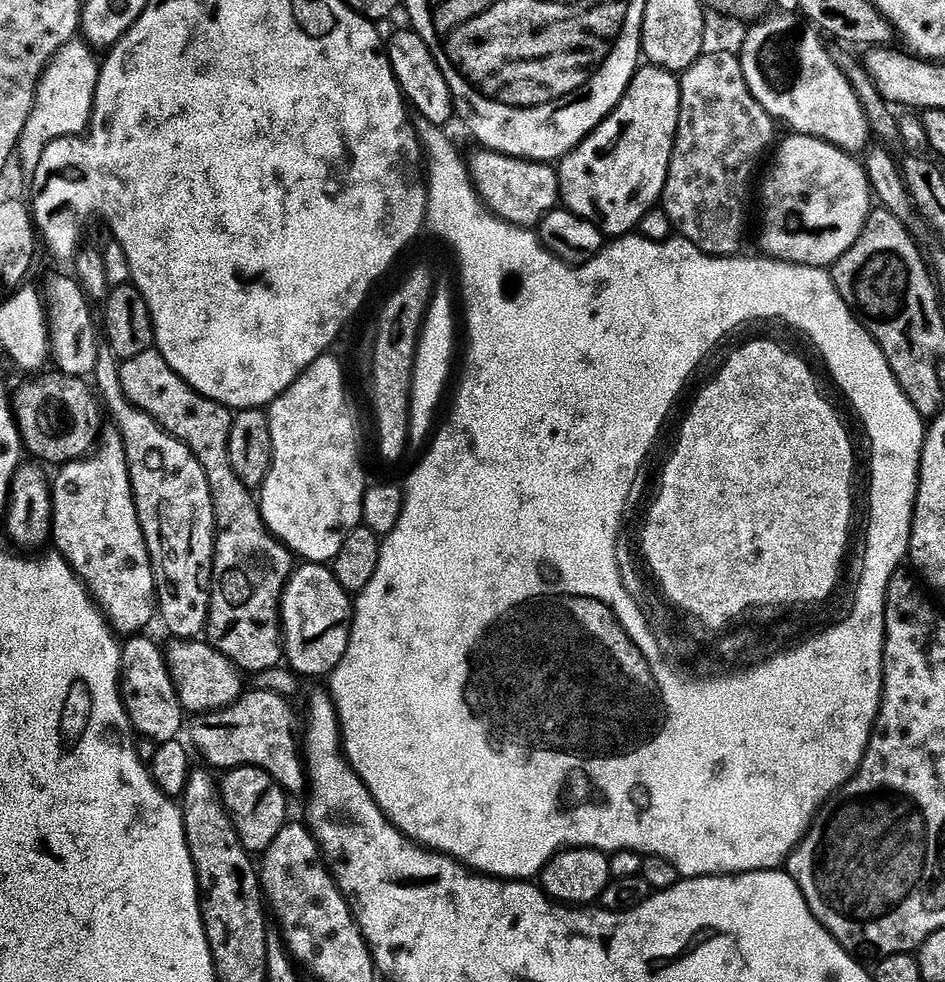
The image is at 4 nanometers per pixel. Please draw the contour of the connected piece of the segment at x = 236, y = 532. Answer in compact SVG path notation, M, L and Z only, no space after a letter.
M155 350L138 354L138 358L123 361L120 364L120 385L124 396L133 406L153 416L171 436L176 436L186 446L190 446L198 462L202 462L202 470L206 470L206 478L212 487L212 504L216 507L216 556L212 559L212 578L215 586L284 590L284 585L294 571L294 563L292 564L294 553L272 535L260 513L257 497L234 474L228 457L233 409L198 394L168 365L166 358L162 358L162 354Z

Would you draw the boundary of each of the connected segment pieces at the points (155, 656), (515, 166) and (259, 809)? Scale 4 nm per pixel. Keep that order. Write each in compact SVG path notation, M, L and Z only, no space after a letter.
M132 638L129 644L125 643L122 648L120 657L120 695L124 698L124 705L128 711L128 717L132 723L133 729L141 737L144 736L148 740L153 740L153 745L159 746L177 739L181 734L180 731L185 731L186 713L180 704L180 699L176 697L176 687L172 684L172 675L168 672L166 656L163 651L160 652L148 640L140 640L144 638Z
M476 150L466 160L472 185L480 195L484 205L495 216L519 228L532 230L539 225L542 217L550 214L561 203L560 174L551 163L543 160L523 160L507 156L501 152Z
M234 768L223 773L224 781L218 785L221 800L228 812L228 817L234 822L238 838L249 854L263 854L278 838L285 824L289 823L288 800L289 793L261 768Z

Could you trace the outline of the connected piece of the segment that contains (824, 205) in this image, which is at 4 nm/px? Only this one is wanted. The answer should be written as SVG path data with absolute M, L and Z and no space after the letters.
M788 134L788 137L783 140L784 137L775 145L774 151L771 153L771 156L773 155L772 165L769 166L768 173L764 176L764 185L761 188L759 185L758 188L758 196L760 192L760 244L764 247L763 255L787 264L801 264L811 268L827 269L840 260L842 254L846 254L846 250L850 250L850 246L854 246L854 242L858 242L858 238L868 221L868 216L874 210L874 193L868 184L868 172L853 153L844 152L841 148L836 148L825 140L799 134Z

